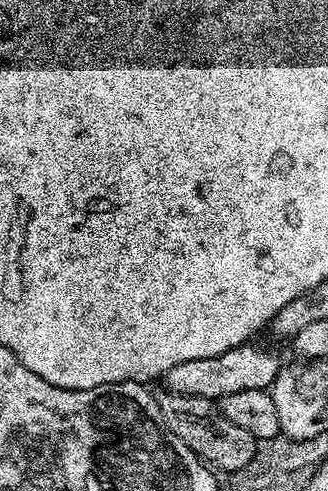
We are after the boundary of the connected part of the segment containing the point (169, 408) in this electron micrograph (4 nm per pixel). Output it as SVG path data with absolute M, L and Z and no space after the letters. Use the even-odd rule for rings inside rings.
M178 393L162 396L160 402L161 414L167 427L175 436L183 439L183 443L187 443L190 451L201 458L206 465L217 471L222 469L225 473L239 472L238 474L252 466L249 464L252 463L253 456L259 448L257 438L251 435L251 431L243 431L243 427L231 423L231 419L227 419L227 415L221 413L218 402Z

